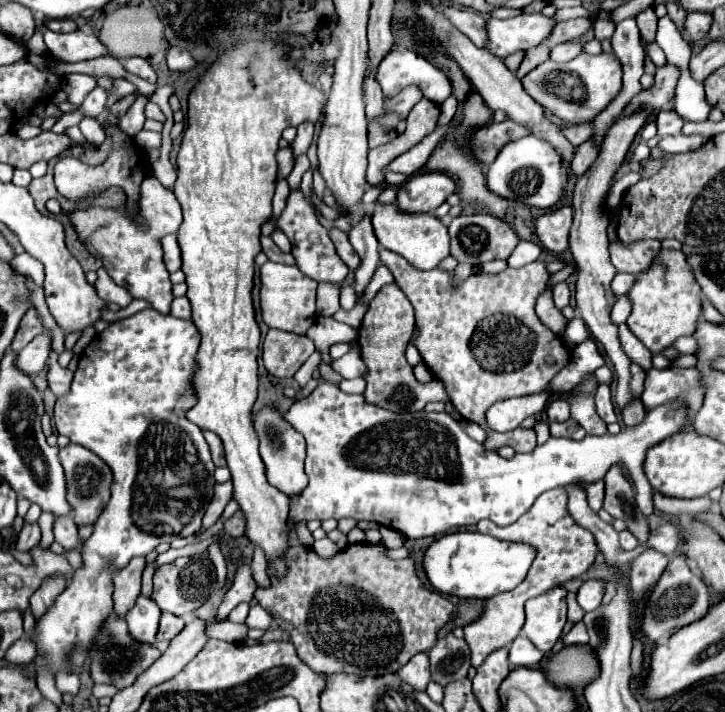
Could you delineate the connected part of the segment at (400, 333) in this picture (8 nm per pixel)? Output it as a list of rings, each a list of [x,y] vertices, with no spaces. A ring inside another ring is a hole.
[[[396,283],[384,285],[376,297],[370,301],[370,307],[364,315],[358,345],[362,351],[362,359],[368,367],[366,391],[364,397],[368,403],[396,411],[396,413],[412,413],[422,411],[430,401],[448,401],[444,385],[440,381],[418,383],[412,373],[412,365],[406,361],[406,345],[414,333],[414,308],[408,297],[400,291]]]

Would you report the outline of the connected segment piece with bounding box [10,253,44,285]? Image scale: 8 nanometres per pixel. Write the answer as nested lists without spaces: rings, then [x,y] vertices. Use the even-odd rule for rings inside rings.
[[[28,253],[16,255],[10,262],[10,266],[18,273],[31,277],[38,285],[44,283],[44,267],[42,267],[42,263]]]

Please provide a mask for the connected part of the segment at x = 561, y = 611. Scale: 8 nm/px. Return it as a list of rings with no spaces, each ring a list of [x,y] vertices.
[[[560,585],[542,593],[546,597],[546,605],[542,601],[542,595],[526,603],[526,623],[522,627],[522,633],[542,653],[552,651],[566,625],[566,593],[568,591]]]

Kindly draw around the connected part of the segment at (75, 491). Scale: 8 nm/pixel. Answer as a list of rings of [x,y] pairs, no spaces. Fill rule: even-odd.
[[[74,443],[60,449],[60,461],[62,461],[64,473],[68,479],[68,503],[72,503],[76,525],[94,523],[110,499],[112,473],[108,469],[108,465],[98,455],[88,451],[86,447],[74,445]]]

